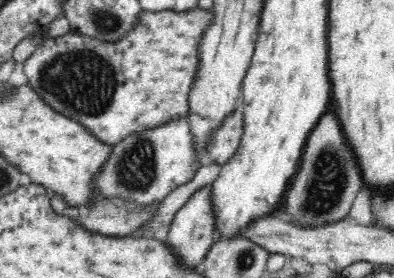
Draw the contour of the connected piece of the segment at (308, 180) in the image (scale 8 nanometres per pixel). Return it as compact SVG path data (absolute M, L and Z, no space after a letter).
M332 110L320 118L307 138L301 156L280 210L296 218L300 228L316 229L347 218L356 200L366 194L367 180L364 180L362 166L359 166L360 158L349 142L339 116Z

